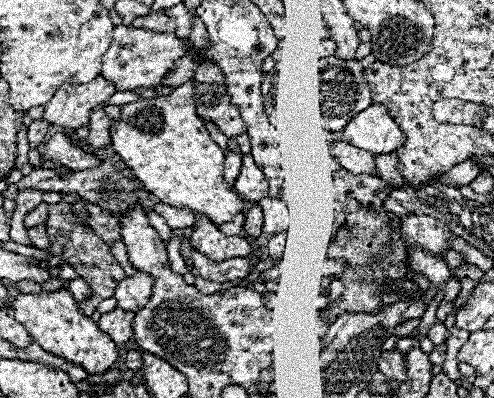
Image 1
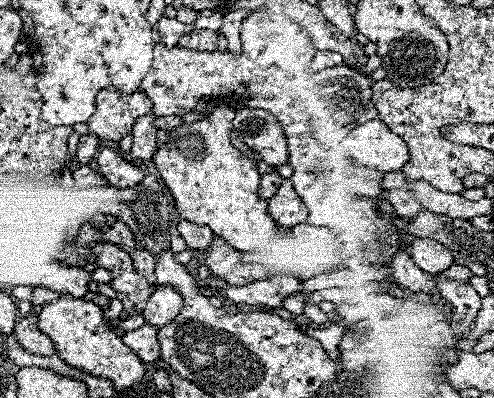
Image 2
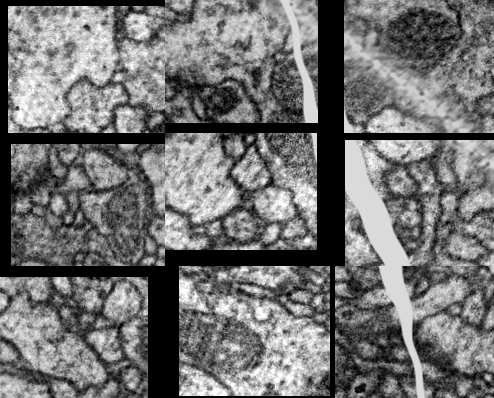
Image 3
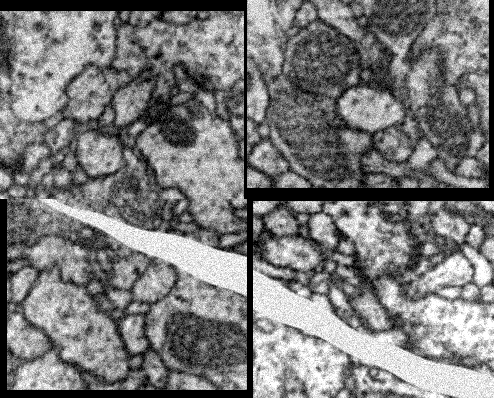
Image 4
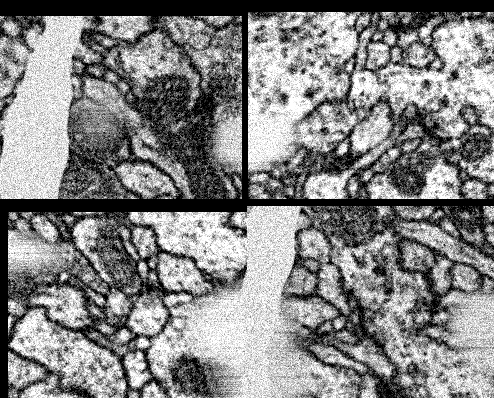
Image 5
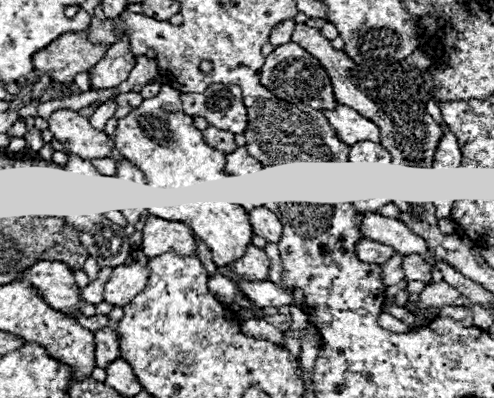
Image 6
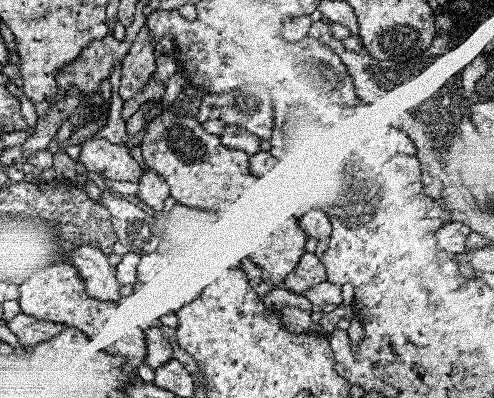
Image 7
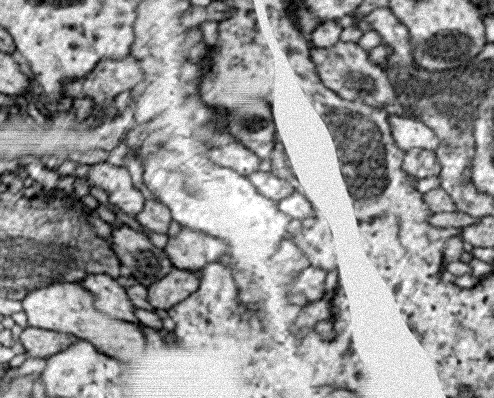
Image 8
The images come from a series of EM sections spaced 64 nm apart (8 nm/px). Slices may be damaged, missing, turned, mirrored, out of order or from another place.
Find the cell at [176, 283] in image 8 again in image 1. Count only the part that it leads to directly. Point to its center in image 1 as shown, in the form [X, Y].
[133, 292]

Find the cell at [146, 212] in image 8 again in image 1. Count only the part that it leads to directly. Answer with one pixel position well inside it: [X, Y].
[178, 219]

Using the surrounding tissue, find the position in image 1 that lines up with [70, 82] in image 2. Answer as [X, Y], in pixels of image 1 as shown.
[30, 69]

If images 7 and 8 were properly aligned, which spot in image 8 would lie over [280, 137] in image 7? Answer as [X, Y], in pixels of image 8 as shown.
[277, 156]

